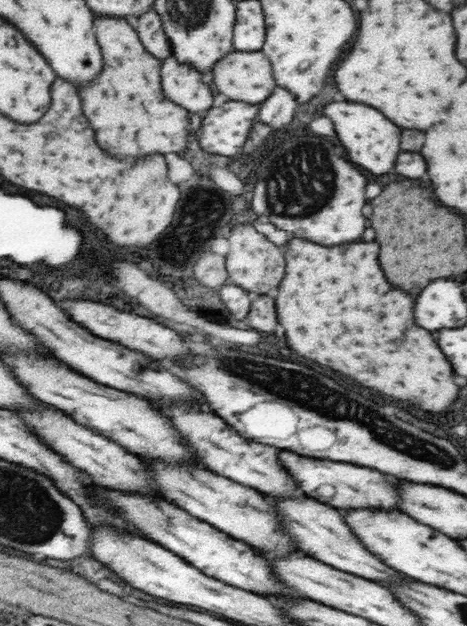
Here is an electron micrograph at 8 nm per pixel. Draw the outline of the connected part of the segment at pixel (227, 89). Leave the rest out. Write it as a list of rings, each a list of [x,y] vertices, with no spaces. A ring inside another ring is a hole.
[[[233,52],[217,64],[213,78],[221,94],[245,104],[265,104],[277,88],[271,62],[263,52]]]

